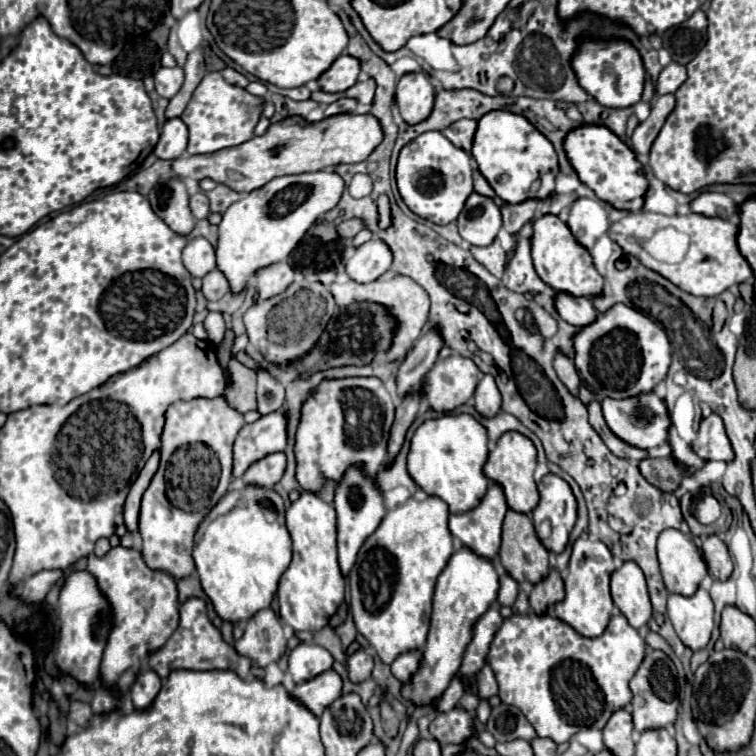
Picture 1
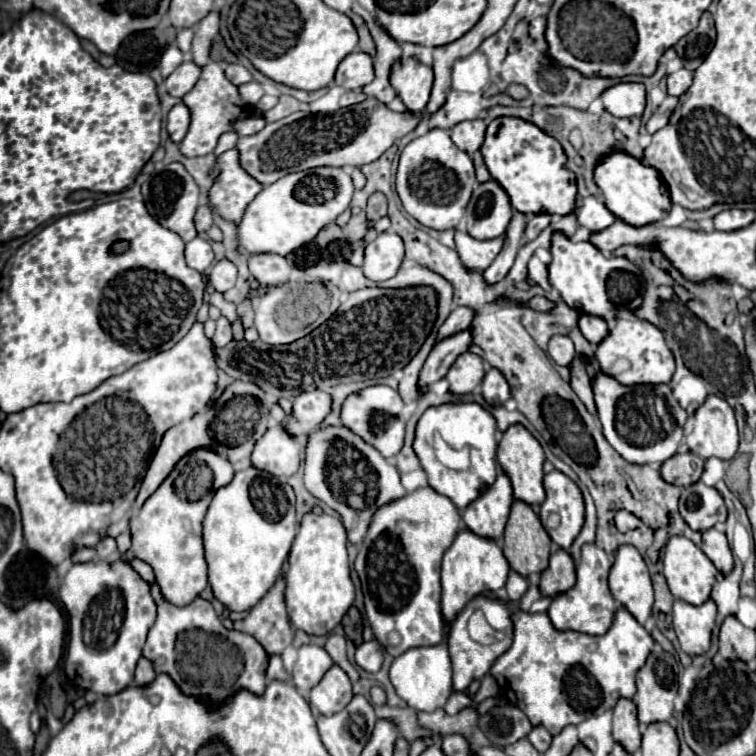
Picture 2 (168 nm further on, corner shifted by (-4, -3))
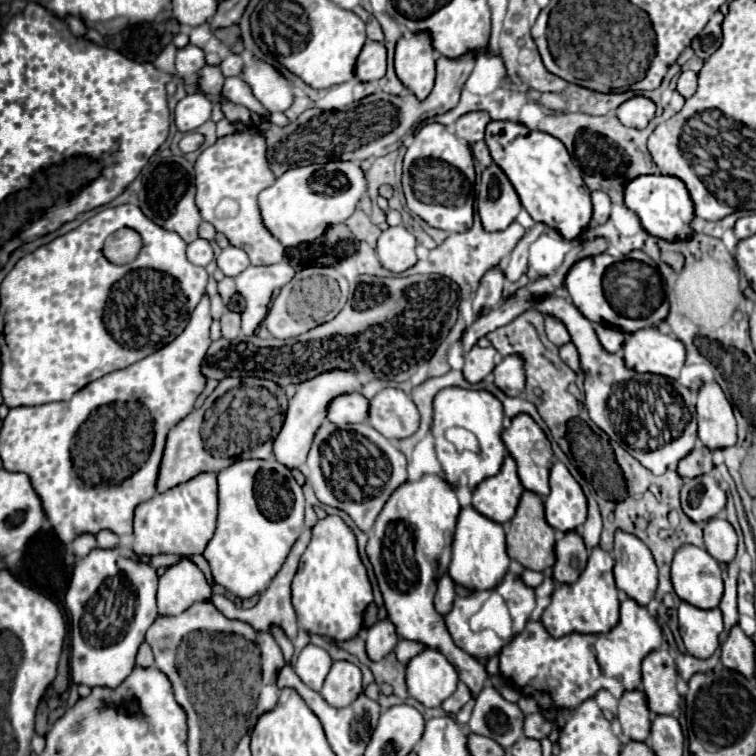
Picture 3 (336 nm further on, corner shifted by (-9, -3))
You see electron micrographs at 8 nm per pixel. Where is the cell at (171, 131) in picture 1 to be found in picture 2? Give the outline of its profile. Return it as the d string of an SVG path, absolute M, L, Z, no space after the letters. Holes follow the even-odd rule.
M179 102L177 106L171 108L169 116L167 116L167 132L169 132L169 138L171 142L175 144L181 144L181 140L185 138L187 130L189 130L189 108Z

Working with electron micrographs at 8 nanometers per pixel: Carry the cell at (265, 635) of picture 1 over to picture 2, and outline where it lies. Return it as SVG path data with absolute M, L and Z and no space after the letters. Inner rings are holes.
M277 578L275 586L267 592L267 596L257 606L251 608L249 616L233 624L235 630L253 636L269 656L281 654L285 646L293 642L283 590L285 590L285 582L283 578Z

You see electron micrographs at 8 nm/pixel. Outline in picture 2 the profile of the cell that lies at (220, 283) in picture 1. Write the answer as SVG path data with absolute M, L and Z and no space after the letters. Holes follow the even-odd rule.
M227 258L217 262L211 270L211 284L217 292L227 292L235 286L235 280L237 280L237 268L233 262L229 262Z

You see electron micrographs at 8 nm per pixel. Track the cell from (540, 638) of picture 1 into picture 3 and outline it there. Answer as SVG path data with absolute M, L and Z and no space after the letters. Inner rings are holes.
M632 598L620 604L620 622L606 634L566 634L562 638L552 638L540 622L528 622L526 628L516 634L500 652L500 674L506 678L508 684L516 684L524 694L530 694L542 708L576 708L580 702L592 698L598 690L606 688L620 698L626 690L636 690L642 682L640 678L640 664L642 658L660 648L662 644L662 630L654 616L650 616L646 606L640 606Z

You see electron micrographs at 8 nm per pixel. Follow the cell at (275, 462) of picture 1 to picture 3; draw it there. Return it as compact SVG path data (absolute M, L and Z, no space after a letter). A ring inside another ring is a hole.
M326 370L326 374L318 374L318 378L310 378L310 382L298 384L298 390L290 400L284 426L278 438L274 440L276 460L288 468L300 468L306 462L306 456L312 446L314 434L318 432L318 426L322 426L322 422L326 420L326 410L330 402L342 394L350 394L360 388L362 388L362 382L358 374L350 374L350 370Z

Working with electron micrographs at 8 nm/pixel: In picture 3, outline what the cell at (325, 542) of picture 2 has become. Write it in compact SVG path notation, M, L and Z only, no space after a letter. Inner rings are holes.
M326 516L312 528L312 540L292 580L292 604L298 624L334 640L352 640L362 632L364 610L374 600L366 566L360 560L352 528L340 516Z

